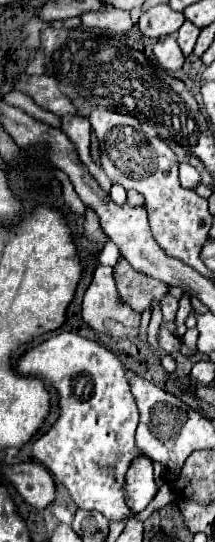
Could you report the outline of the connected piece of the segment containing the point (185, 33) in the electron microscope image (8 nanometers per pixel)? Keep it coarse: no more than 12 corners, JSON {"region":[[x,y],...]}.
{"region":[[185,20],[177,40],[185,56],[193,52],[199,28]]}

